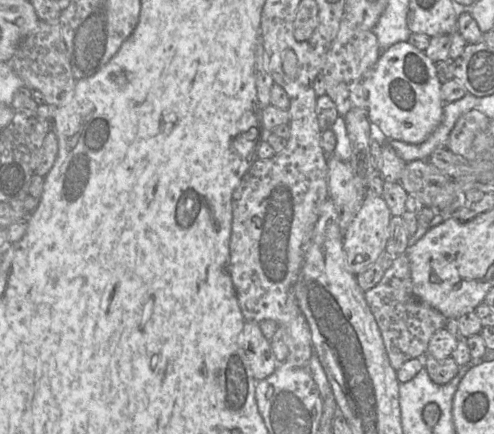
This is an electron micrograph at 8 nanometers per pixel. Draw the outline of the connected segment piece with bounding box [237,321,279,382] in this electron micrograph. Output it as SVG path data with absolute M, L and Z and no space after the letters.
M244 321L237 346L245 354L249 370L257 382L276 370L279 363L271 349L270 341L265 338L258 323Z

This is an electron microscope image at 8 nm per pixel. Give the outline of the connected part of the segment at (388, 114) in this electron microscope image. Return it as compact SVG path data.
M409 42L391 46L378 59L370 84L367 116L387 137L408 144L420 144L439 126L443 116L441 82L435 63Z

